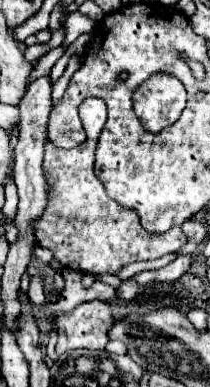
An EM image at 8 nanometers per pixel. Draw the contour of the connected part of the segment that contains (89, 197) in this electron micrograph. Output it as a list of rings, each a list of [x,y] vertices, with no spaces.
[[[86,98],[79,106],[79,116],[87,135],[86,142],[72,150],[62,150],[46,140],[42,168],[50,192],[46,212],[42,212],[38,228],[34,228],[36,236],[40,236],[40,246],[50,248],[54,258],[66,268],[90,274],[118,274],[120,268],[130,262],[154,260],[168,252],[178,252],[186,242],[180,228],[170,228],[164,234],[148,234],[140,226],[138,214],[122,208],[116,200],[110,200],[102,182],[98,182],[94,172],[94,148],[98,134],[106,124],[106,104],[100,98]]]

